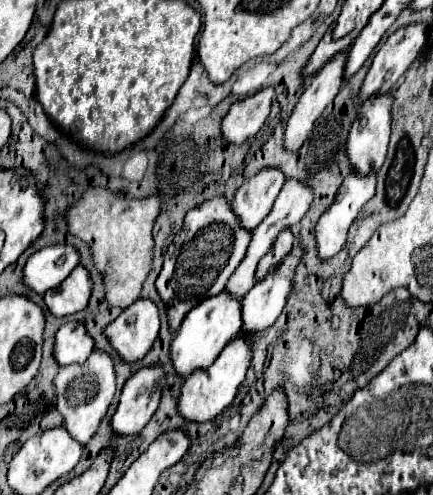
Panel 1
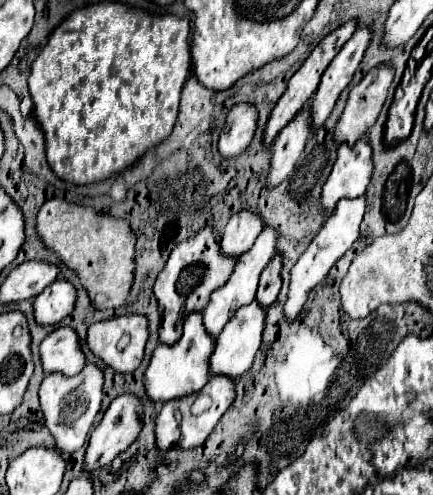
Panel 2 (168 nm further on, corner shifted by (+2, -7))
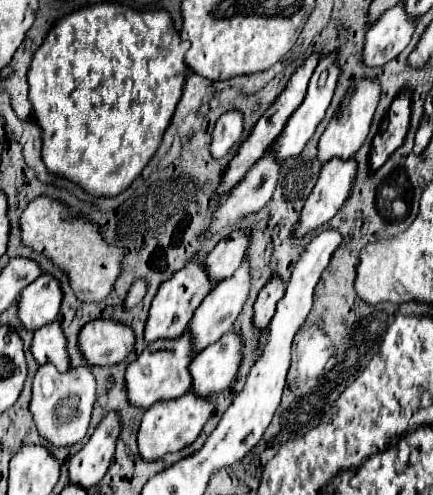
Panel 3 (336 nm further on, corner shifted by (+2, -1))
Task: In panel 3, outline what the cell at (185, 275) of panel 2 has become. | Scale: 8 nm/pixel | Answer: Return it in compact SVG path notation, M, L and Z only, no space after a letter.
M190 260L180 272L176 272L170 280L162 282L158 294L154 296L152 308L150 308L150 316L146 320L146 328L144 328L144 340L146 342L154 342L158 338L178 338L184 334L194 310L200 306L200 302L208 296L208 292L212 290L212 284L206 276L204 264Z

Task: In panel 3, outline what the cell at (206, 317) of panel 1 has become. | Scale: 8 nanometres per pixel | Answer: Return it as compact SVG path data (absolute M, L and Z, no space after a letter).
M186 332L176 340L150 342L144 348L144 352L126 368L124 380L126 380L128 402L136 408L150 408L160 400L174 400L186 394L192 386L192 376L188 372L190 360L192 360L192 342L190 342L190 334Z

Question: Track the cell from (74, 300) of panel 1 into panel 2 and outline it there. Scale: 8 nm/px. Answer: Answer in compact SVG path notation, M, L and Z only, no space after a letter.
M58 278L52 282L36 300L34 300L34 316L38 324L56 324L62 318L66 318L74 310L76 292L74 286Z

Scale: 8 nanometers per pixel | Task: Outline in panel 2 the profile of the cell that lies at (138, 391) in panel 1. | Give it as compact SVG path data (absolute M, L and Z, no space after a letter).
M122 394L122 396L114 398L110 402L108 410L104 412L102 422L96 426L96 430L90 436L86 460L84 460L84 470L92 472L96 468L102 468L102 466L110 464L120 452L124 452L138 438L138 432L142 430L140 418L142 418L142 402L134 394Z

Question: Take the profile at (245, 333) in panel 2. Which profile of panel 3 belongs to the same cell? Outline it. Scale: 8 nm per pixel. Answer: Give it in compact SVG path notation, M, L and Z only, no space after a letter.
M224 334L216 344L202 350L190 362L192 392L206 398L206 390L226 390L236 378L240 366L242 342L236 334Z

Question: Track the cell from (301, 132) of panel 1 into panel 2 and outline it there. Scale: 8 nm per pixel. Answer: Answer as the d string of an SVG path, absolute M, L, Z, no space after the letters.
M310 106L302 108L298 116L282 128L278 138L272 142L272 172L268 176L268 184L280 184L284 178L290 176L294 170L300 154L304 152L306 140L312 136L312 120L310 120Z

